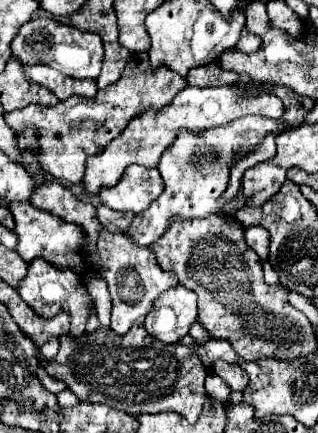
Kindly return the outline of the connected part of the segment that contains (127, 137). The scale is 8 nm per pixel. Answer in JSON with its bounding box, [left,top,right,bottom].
[84,86,284,194]

